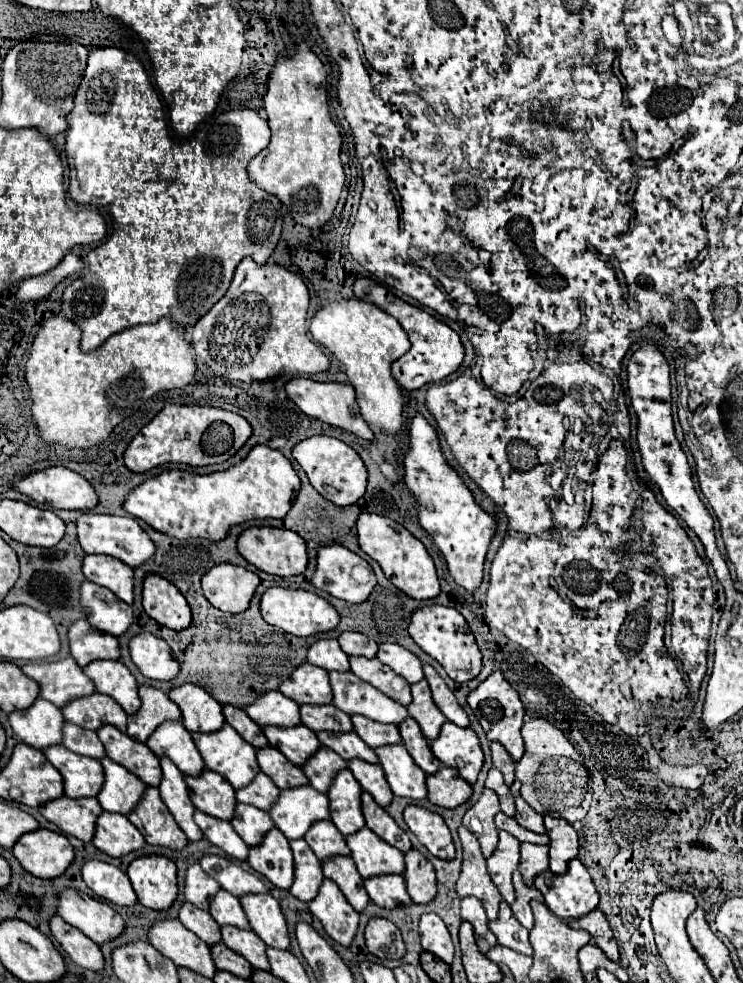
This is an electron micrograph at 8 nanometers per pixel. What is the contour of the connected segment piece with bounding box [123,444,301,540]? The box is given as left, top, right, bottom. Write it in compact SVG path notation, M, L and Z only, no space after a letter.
M257 444L251 448L247 458L243 458L239 464L231 466L223 472L213 474L193 474L185 470L165 470L159 476L153 476L133 488L129 496L123 502L125 512L129 512L135 518L145 520L151 528L173 536L173 538L209 538L209 540L221 540L229 534L229 528L233 524L241 524L245 520L257 520L257 518L283 518L289 512L289 502L293 504L297 492L299 492L299 476L291 462L279 452L269 446Z

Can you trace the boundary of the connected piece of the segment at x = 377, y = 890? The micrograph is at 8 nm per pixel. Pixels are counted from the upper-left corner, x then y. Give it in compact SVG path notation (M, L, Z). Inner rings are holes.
M397 874L371 876L363 884L365 884L369 898L381 908L395 908L395 906L409 906L411 904L411 898L405 890L403 876L397 876Z

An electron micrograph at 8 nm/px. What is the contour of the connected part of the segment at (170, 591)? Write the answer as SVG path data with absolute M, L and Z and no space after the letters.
M159 574L145 576L143 608L155 622L167 628L183 630L191 624L191 610L185 596Z

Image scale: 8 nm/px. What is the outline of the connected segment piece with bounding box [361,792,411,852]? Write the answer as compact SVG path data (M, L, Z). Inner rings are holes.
M363 792L363 794L361 794L361 808L363 808L363 816L365 816L367 826L369 826L379 838L383 838L383 840L389 842L391 846L399 848L401 852L411 850L411 842L409 842L407 832L395 824L395 820L385 812L385 808L381 808L381 806L371 798L369 792Z

